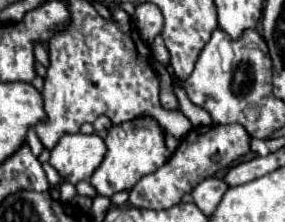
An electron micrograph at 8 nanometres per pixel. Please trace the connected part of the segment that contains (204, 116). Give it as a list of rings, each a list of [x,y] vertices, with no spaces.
[[[180,81],[174,83],[174,91],[176,91],[176,97],[178,97],[178,101],[180,101],[180,111],[190,119],[190,123],[192,123],[194,127],[198,127],[198,125],[212,125],[210,113],[208,113],[206,109],[202,109],[202,107],[194,105],[194,103],[188,99],[186,91],[180,87]]]

